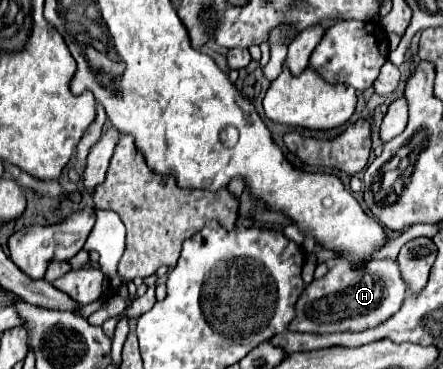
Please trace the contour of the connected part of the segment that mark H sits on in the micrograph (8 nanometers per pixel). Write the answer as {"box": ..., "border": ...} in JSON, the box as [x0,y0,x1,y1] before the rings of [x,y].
{"box":[289,259,407,333],"border":[[[371,259],[363,271],[355,271],[349,261],[333,261],[327,275],[313,279],[295,303],[295,319],[289,331],[299,333],[337,333],[337,331],[365,331],[385,323],[393,317],[403,299],[407,285],[399,275],[399,265],[393,259]]]}

